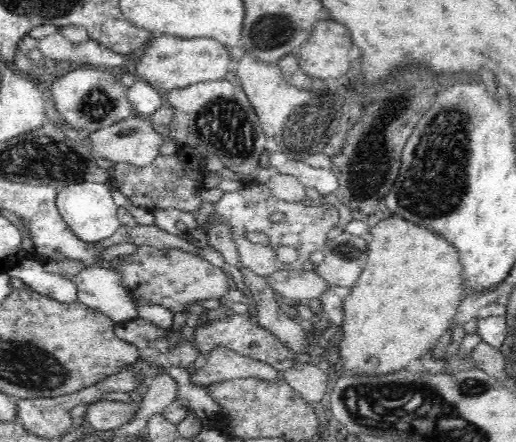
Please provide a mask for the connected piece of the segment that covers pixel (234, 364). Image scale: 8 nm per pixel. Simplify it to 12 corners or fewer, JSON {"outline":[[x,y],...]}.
{"outline":[[217,347],[204,370],[191,375],[206,386],[231,379],[279,381],[264,361]]}

